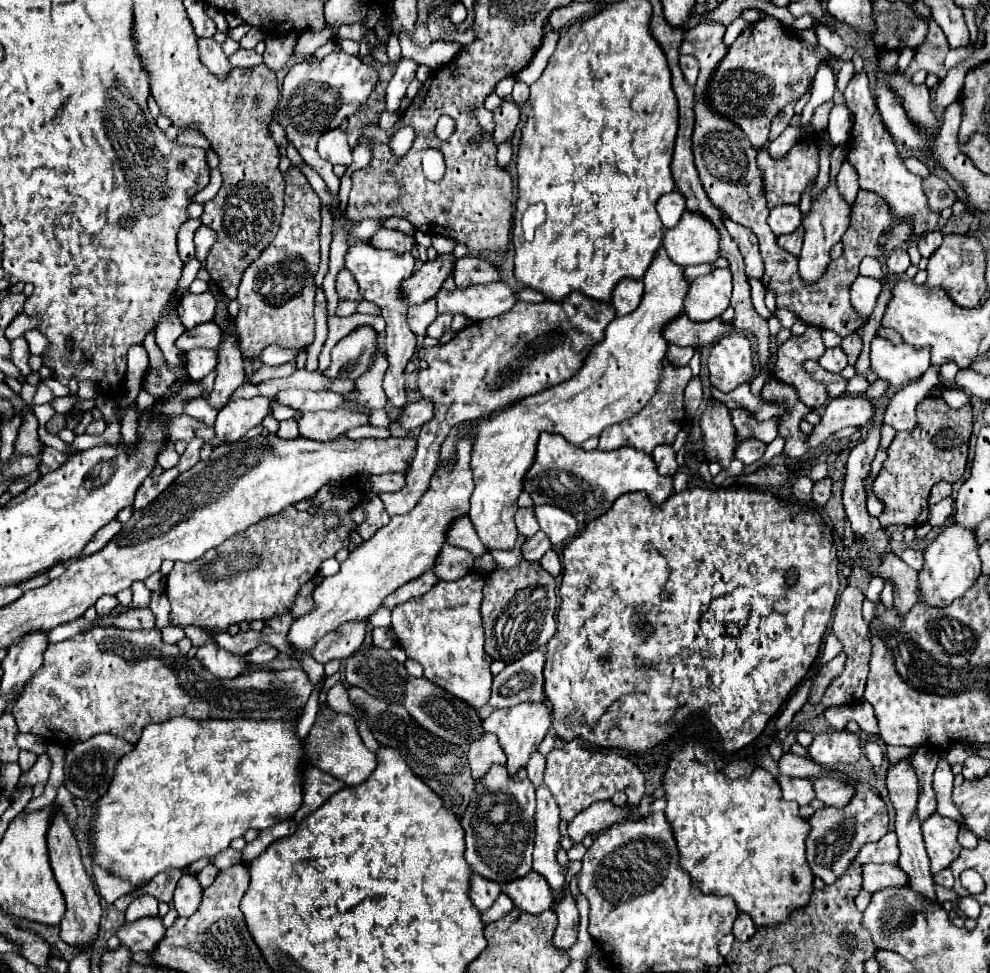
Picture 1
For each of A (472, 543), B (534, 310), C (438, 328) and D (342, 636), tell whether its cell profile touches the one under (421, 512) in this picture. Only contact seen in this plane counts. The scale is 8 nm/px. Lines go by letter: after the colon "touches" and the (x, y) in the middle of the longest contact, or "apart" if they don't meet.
A: touches (450, 524)
B: touches (418, 500)
C: apart
D: touches (336, 630)

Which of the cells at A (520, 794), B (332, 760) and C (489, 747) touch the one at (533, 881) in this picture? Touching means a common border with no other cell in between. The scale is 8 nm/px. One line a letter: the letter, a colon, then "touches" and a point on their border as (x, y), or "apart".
A: touches (517, 877)
B: apart
C: apart

